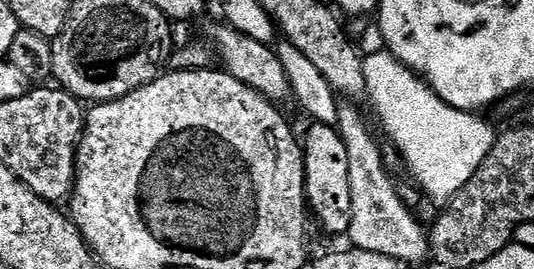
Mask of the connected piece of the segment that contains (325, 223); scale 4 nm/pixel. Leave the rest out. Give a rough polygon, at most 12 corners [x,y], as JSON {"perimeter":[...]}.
{"perimeter":[[337,126],[302,137],[306,205],[328,233],[352,218],[350,159]]}

